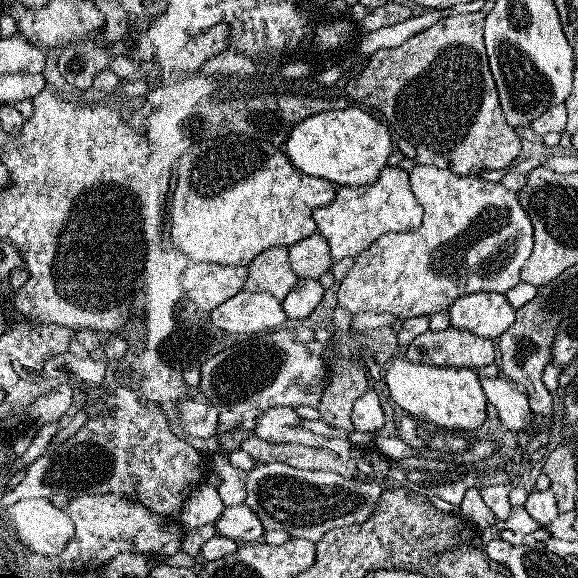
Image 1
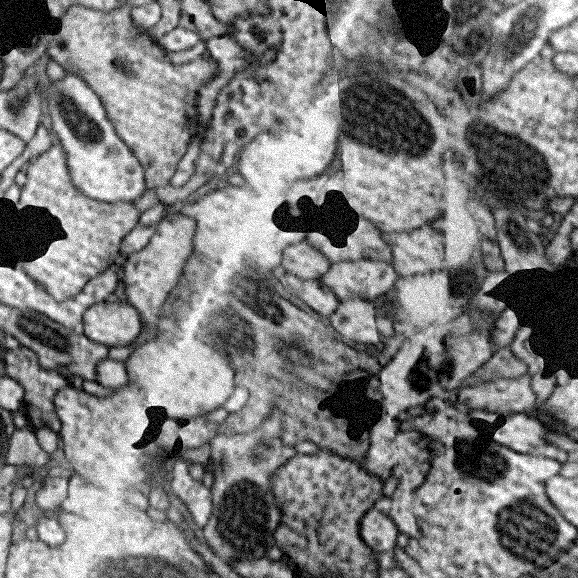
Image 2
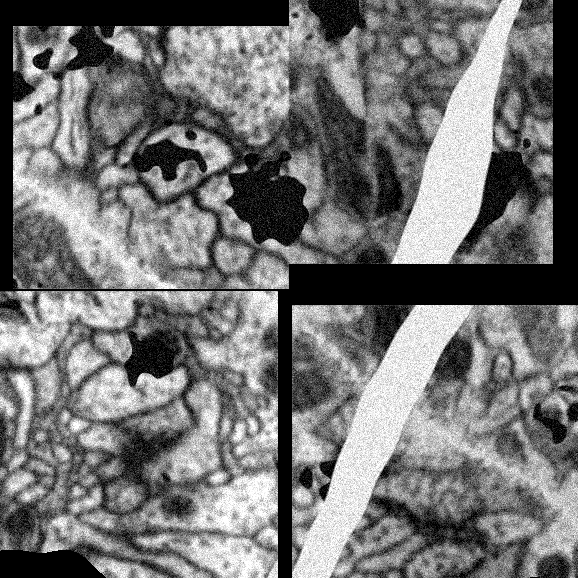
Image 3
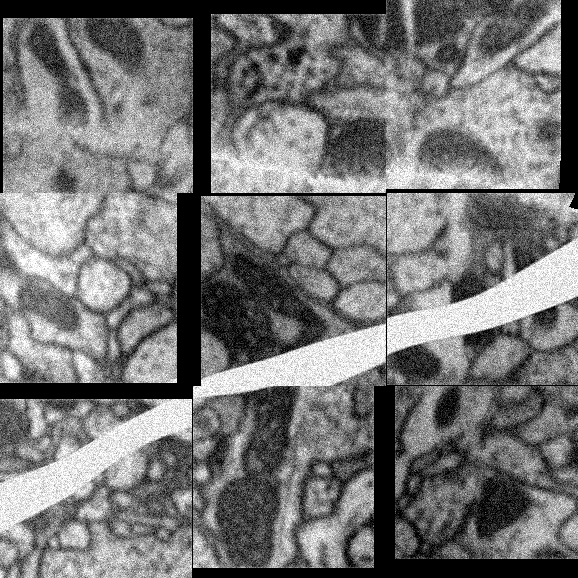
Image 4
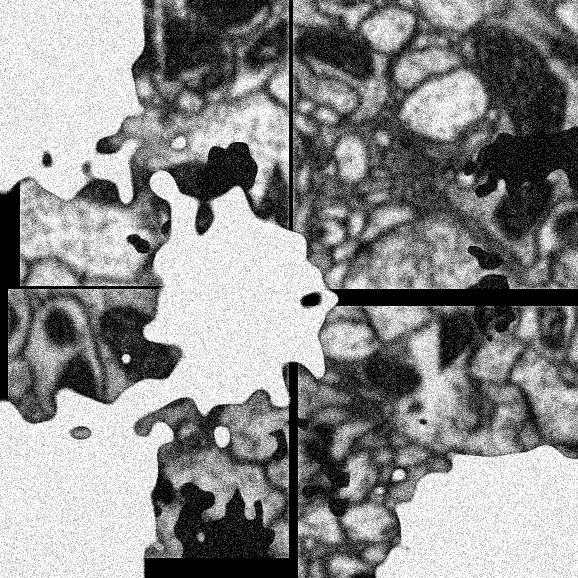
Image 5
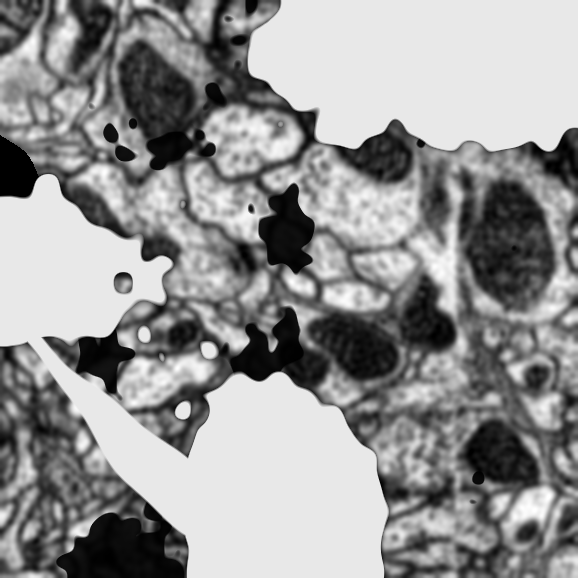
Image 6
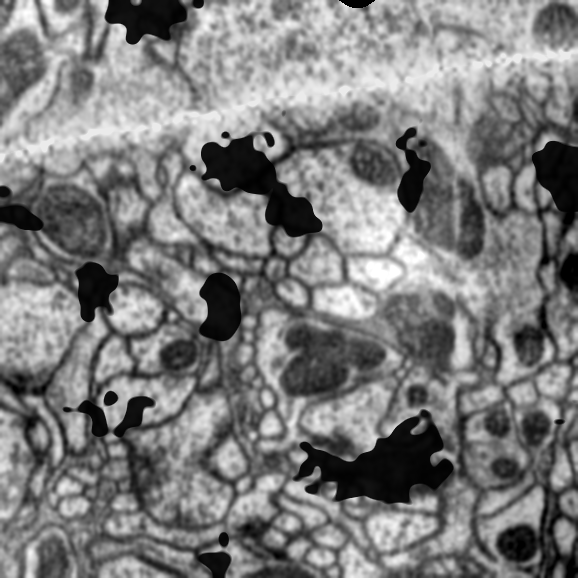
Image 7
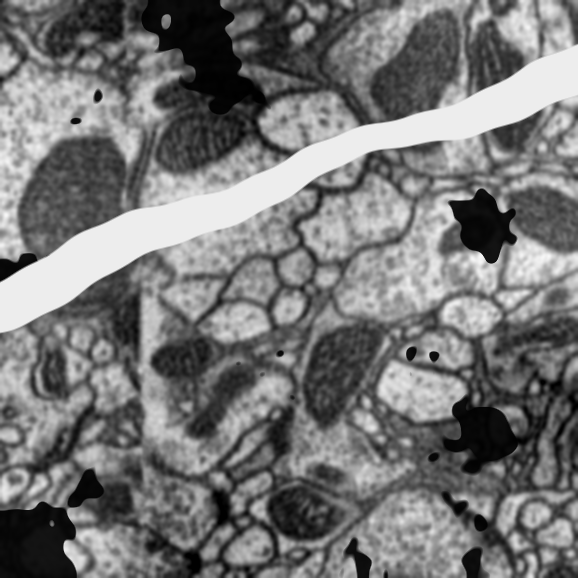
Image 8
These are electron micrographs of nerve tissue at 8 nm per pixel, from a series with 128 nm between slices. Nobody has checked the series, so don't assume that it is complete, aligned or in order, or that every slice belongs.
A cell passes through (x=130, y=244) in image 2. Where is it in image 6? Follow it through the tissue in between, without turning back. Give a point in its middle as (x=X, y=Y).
(x=241, y=209)

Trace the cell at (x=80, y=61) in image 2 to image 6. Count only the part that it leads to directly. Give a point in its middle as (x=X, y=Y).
(x=157, y=81)

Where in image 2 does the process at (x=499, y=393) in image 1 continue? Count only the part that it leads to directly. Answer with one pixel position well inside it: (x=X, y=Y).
(x=54, y=490)

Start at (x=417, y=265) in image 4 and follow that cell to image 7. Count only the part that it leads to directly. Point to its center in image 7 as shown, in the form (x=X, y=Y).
(x=376, y=274)

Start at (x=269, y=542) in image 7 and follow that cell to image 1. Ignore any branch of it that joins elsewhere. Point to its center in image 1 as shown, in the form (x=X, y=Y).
(x=277, y=538)

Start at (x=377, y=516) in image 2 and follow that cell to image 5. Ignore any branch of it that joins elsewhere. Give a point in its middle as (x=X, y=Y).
(x=367, y=522)

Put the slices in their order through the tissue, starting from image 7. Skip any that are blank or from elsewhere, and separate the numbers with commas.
7, 3, 6, 1, 8, 5, 4, 2

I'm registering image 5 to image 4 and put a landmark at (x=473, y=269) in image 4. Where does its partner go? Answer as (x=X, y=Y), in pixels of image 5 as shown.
(x=463, y=322)

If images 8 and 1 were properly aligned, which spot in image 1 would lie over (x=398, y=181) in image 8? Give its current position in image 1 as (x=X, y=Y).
(x=409, y=173)

